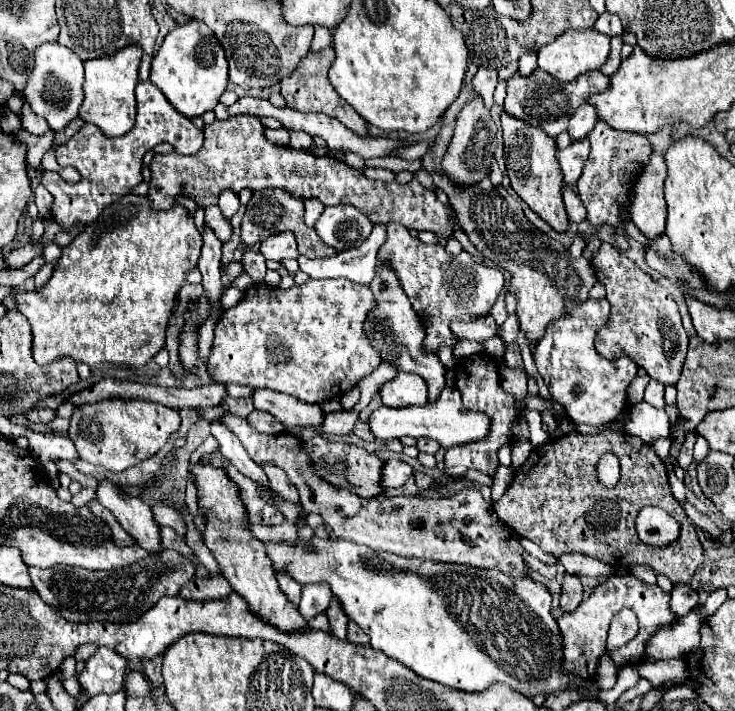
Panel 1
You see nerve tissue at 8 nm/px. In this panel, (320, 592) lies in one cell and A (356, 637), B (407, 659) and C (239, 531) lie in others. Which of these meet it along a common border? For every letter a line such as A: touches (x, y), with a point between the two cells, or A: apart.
A: apart
B: touches (318, 584)
C: touches (301, 614)

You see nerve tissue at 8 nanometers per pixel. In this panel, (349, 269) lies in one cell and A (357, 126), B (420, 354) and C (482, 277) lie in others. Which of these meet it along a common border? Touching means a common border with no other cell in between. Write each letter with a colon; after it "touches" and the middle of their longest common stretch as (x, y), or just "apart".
A: apart
B: touches (374, 275)
C: touches (382, 245)

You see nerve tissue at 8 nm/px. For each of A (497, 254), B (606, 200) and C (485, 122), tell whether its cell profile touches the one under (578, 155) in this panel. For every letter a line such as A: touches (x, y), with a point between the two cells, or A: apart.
A: apart
B: touches (586, 160)
C: apart

